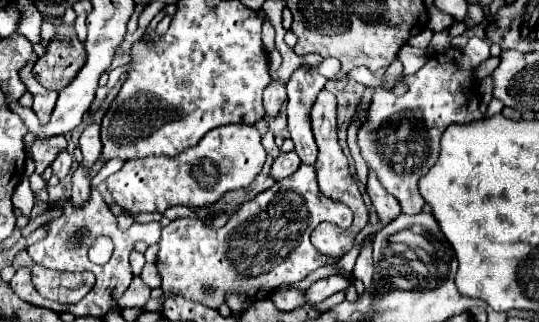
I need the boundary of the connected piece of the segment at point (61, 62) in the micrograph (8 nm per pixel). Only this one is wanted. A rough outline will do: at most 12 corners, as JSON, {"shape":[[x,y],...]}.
{"shape":[[44,16],[56,38],[32,72],[40,84],[60,92],[86,62],[74,26]]}

